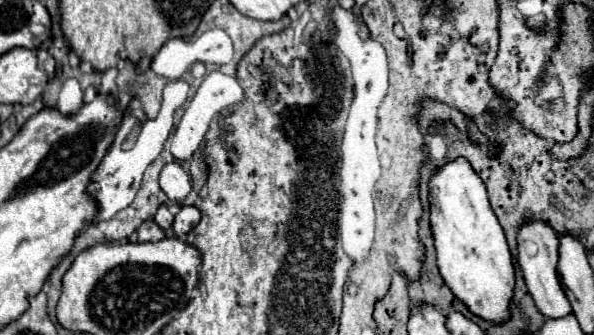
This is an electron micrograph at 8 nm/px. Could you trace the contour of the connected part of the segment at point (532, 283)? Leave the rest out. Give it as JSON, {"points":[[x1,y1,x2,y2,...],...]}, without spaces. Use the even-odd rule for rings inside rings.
{"points":[[537,221,525,223,519,229,517,241,519,241,519,265,539,313,543,313,545,317,567,317,567,313,571,313,571,303,567,301,567,295,559,285,559,273,557,273,559,239,555,237,555,231,545,223]]}

